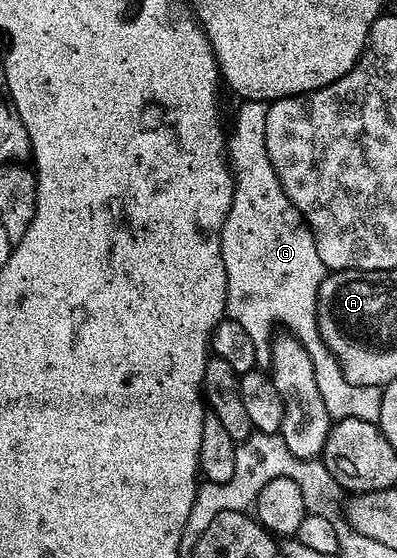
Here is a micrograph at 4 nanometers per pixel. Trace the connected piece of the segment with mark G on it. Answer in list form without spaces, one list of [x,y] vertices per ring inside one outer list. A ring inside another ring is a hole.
[[[248,102],[238,103],[239,111],[235,114],[235,127],[230,128],[225,138],[225,157],[234,179],[232,204],[227,213],[227,219],[221,232],[221,256],[225,260],[225,280],[227,281],[226,317],[233,319],[245,332],[249,332],[249,340],[253,340],[256,363],[263,364],[271,356],[271,339],[273,337],[273,322],[281,322],[290,333],[302,342],[313,360],[316,370],[317,388],[321,398],[325,400],[332,419],[356,418],[366,422],[378,423],[381,412],[380,387],[357,387],[349,384],[342,375],[339,362],[327,351],[327,345],[319,335],[319,325],[315,308],[317,292],[325,277],[325,268],[321,264],[321,256],[317,256],[317,244],[307,224],[303,213],[289,200],[287,193],[281,188],[281,180],[277,180],[277,172],[269,160],[269,152],[265,148],[265,116],[268,103]]]

